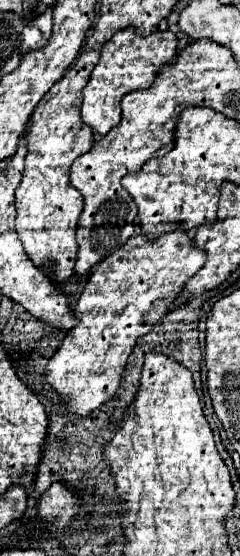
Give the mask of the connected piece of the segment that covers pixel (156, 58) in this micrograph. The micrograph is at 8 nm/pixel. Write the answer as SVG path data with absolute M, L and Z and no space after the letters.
M134 27L118 31L104 47L100 61L96 63L88 85L82 89L82 119L96 133L106 135L112 127L120 123L120 99L136 89L146 89L152 85L156 73L164 63L176 59L178 39L172 31L152 31L150 35L138 35Z

